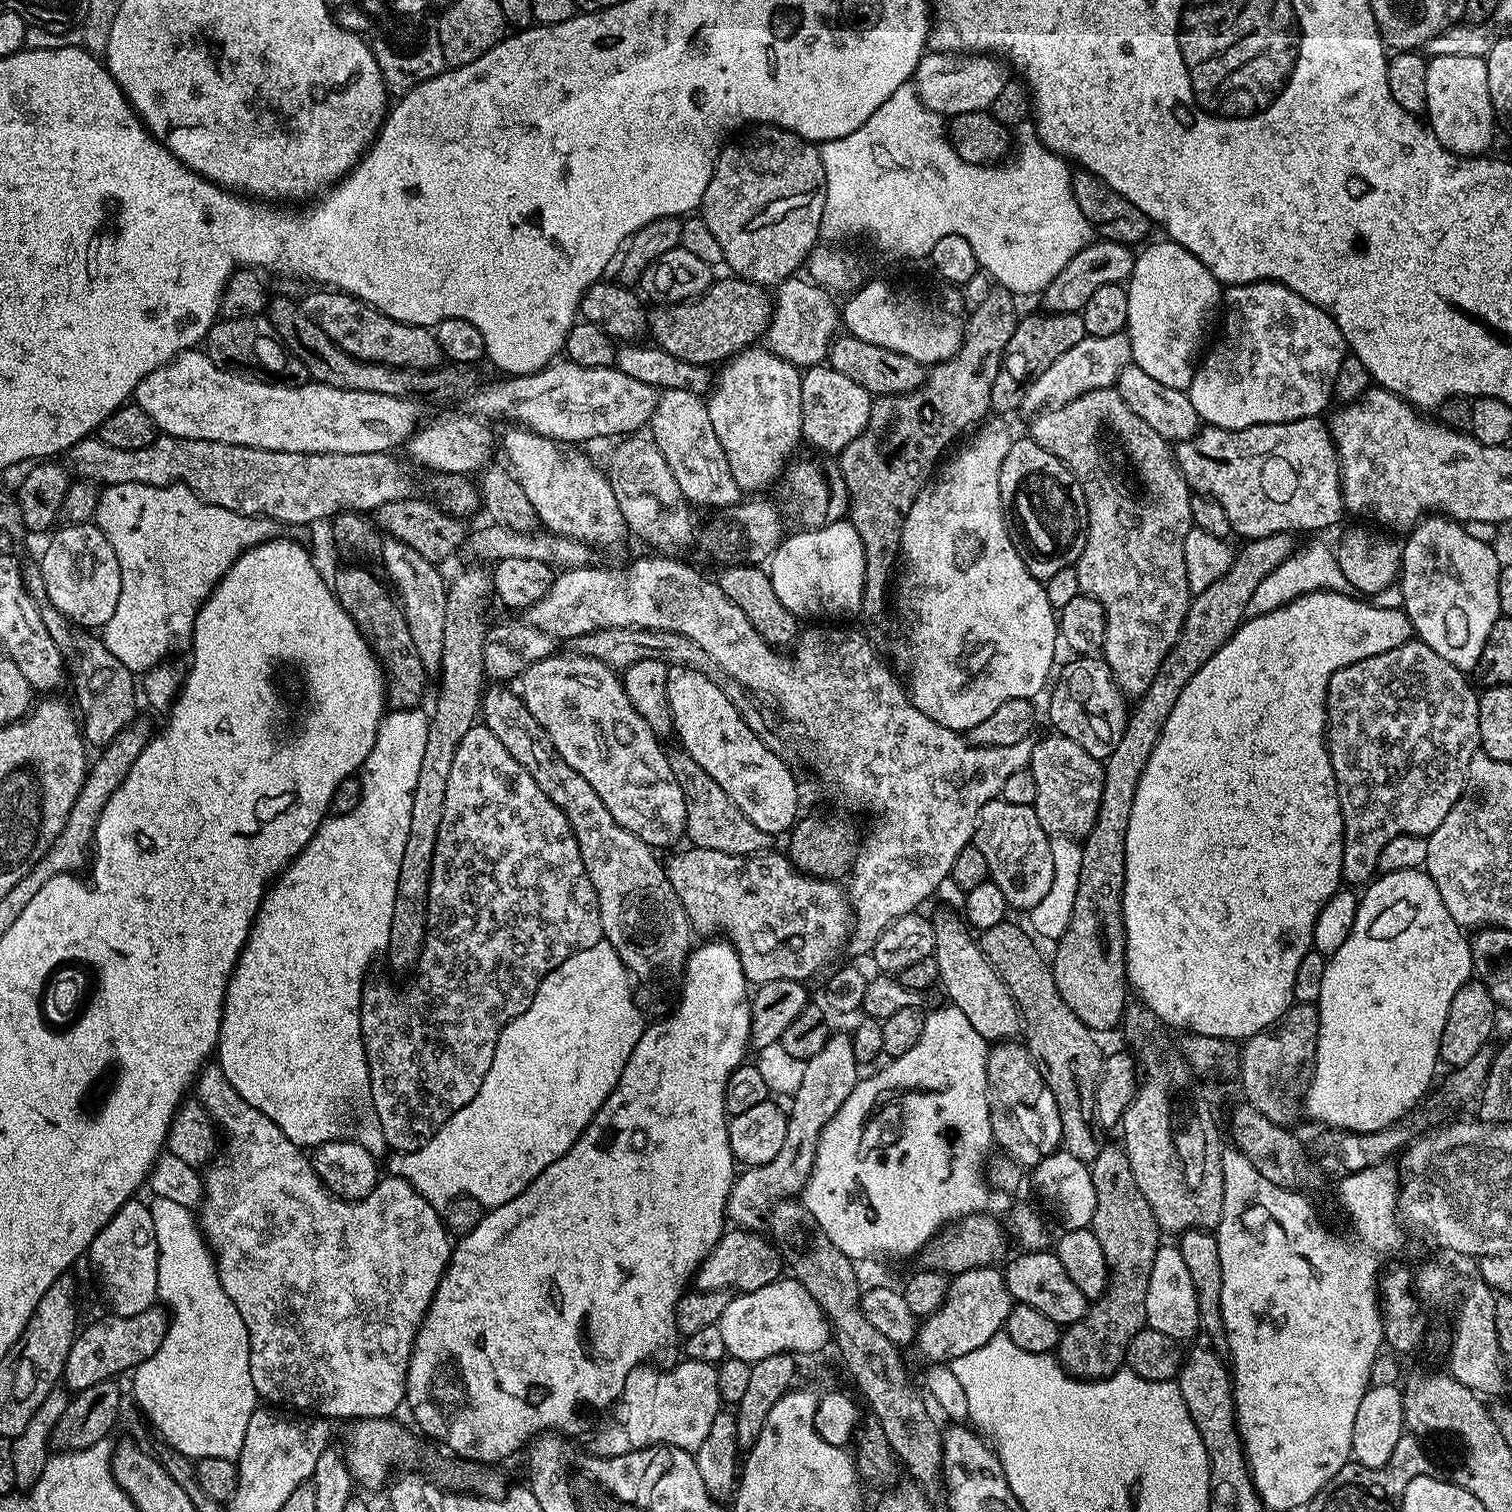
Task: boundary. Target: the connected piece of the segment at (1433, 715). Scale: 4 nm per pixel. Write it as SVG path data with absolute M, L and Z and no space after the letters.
M1418 638L1408 640L1402 646L1394 650L1386 650L1382 654L1374 654L1370 658L1362 658L1342 670L1338 670L1330 678L1328 683L1328 726L1326 729L1326 743L1330 762L1334 770L1334 778L1338 786L1338 798L1342 810L1342 822L1344 823L1344 845L1342 846L1342 870L1340 875L1343 883L1348 886L1360 884L1364 886L1377 875L1378 854L1382 854L1382 846L1390 842L1390 838L1398 838L1402 834L1411 836L1432 835L1438 826L1450 814L1450 810L1458 802L1458 798L1464 792L1464 779L1468 777L1470 758L1474 758L1476 752L1481 751L1480 731L1478 730L1478 714L1480 713L1480 698L1477 689L1468 685L1469 677L1459 672L1442 654L1434 654L1430 646L1426 646Z

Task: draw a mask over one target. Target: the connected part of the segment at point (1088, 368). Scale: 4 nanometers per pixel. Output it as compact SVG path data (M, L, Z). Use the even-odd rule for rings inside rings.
M1123 331L1109 337L1085 335L1084 340L1078 342L1078 346L1070 346L1070 350L1062 354L1062 358L1058 358L1047 370L1042 370L1042 374L1038 374L1038 378L1026 390L1023 411L1035 414L1041 410L1057 408L1066 402L1074 402L1074 398L1090 390L1113 387L1120 371L1131 363L1130 342Z

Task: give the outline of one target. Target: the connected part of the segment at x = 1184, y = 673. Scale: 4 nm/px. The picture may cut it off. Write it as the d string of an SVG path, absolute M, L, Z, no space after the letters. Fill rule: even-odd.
M1279 532L1248 540L1245 548L1235 555L1230 570L1213 582L1210 587L1195 593L1178 642L1166 654L1150 690L1135 701L1128 713L1128 725L1122 734L1122 742L1114 746L1114 754L1103 761L1104 781L1102 798L1098 806L1098 818L1082 840L1082 870L1078 873L1078 891L1074 894L1074 911L1070 914L1070 926L1055 941L1056 953L1050 956L1054 986L1062 994L1062 1002L1093 1033L1108 1032L1123 1021L1126 1005L1130 1000L1130 988L1124 975L1124 915L1122 894L1126 874L1126 830L1130 826L1130 810L1134 806L1134 790L1138 778L1162 734L1162 726L1178 702L1178 694L1186 690L1186 682L1202 670L1202 666L1219 650L1244 623L1249 615L1254 590L1262 584L1262 578L1270 574L1298 547L1297 537L1290 532Z

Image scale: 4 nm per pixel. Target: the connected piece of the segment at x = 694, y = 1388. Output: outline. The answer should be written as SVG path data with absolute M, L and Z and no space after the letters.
M687 1358L681 1364L664 1372L651 1388L627 1389L626 1395L615 1409L616 1417L608 1420L592 1436L591 1451L597 1456L617 1456L632 1452L635 1448L654 1448L657 1444L669 1444L695 1453L706 1442L706 1434L714 1418L722 1410L718 1394L717 1365L694 1362Z

